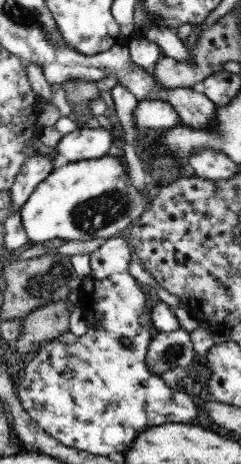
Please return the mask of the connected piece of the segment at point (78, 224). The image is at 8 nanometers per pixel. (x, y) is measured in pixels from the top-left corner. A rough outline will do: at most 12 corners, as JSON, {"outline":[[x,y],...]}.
{"outline":[[123,160],[63,161],[29,195],[33,244],[123,235],[149,208]]}

